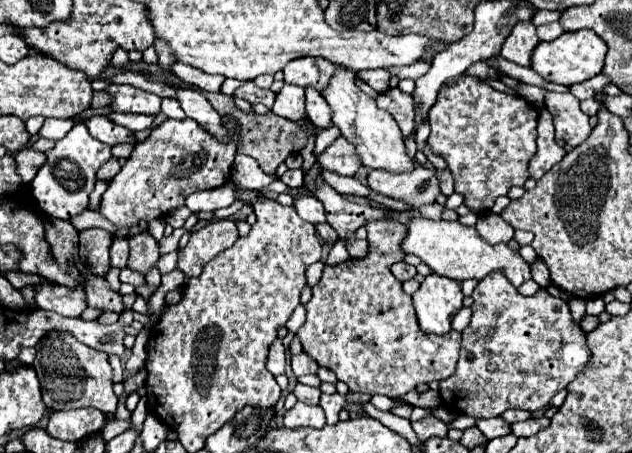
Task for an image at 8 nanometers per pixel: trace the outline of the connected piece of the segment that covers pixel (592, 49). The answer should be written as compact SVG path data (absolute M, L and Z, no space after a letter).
M579 30L579 32L565 32L551 42L539 42L531 54L531 68L543 76L547 82L571 86L585 82L603 70L603 58L607 52L605 40L601 40L593 30Z

